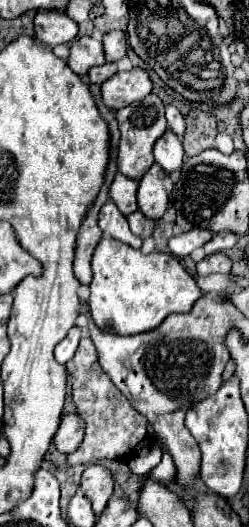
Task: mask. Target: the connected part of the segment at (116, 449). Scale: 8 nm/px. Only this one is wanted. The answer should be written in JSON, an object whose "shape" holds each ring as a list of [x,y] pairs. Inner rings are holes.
{"shape":[[[83,338],[75,356],[65,364],[67,372],[71,376],[71,386],[73,386],[73,402],[85,420],[85,440],[81,446],[67,456],[67,464],[93,464],[97,460],[123,460],[143,446],[153,444],[153,430],[149,420],[139,414],[127,398],[117,390],[117,386],[109,380],[109,376],[101,370],[99,360],[95,356],[95,346],[91,338]]]}

